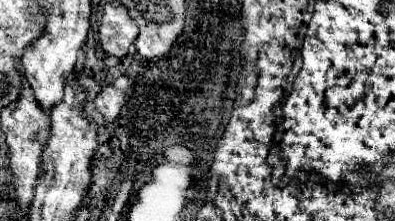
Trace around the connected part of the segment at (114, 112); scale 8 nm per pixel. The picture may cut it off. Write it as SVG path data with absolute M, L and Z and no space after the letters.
M106 85L94 99L94 107L104 115L106 121L114 121L124 105L124 93L112 85Z

